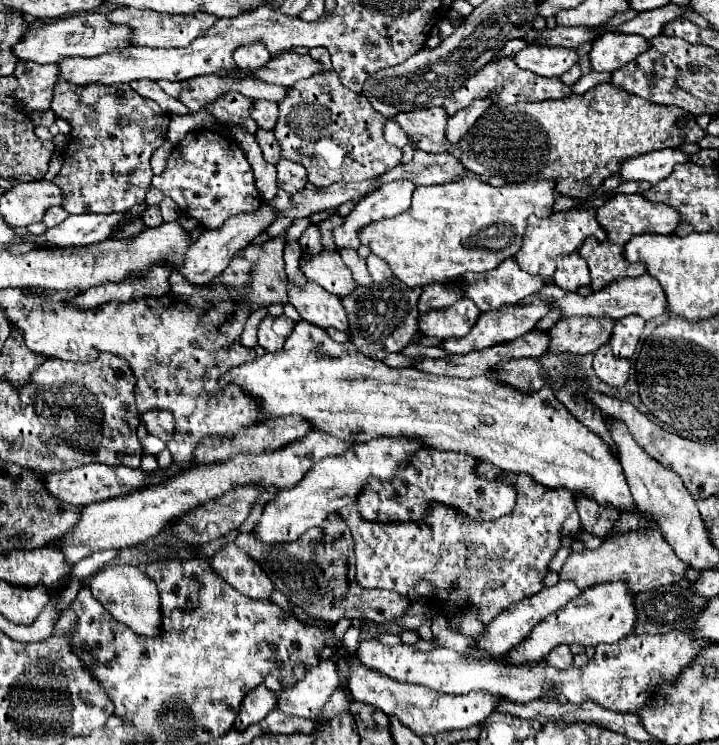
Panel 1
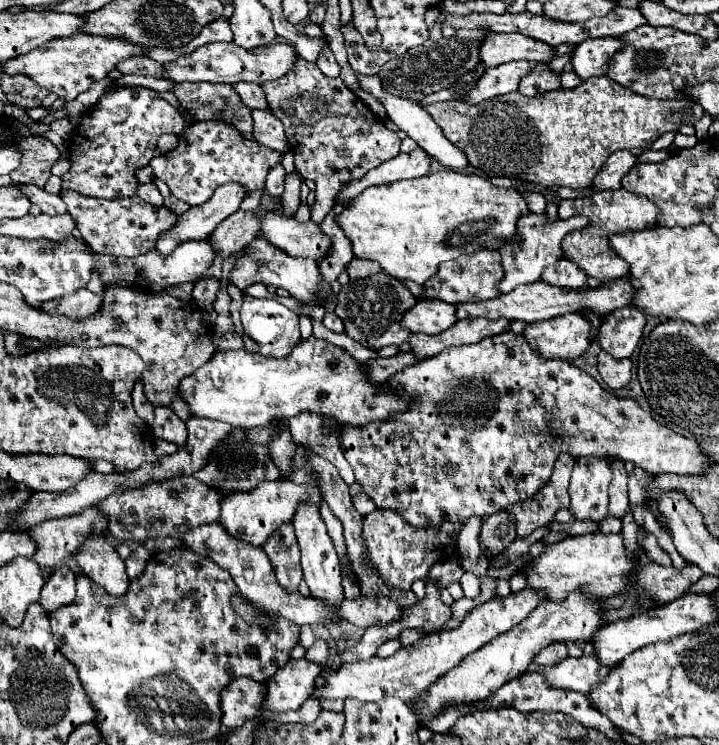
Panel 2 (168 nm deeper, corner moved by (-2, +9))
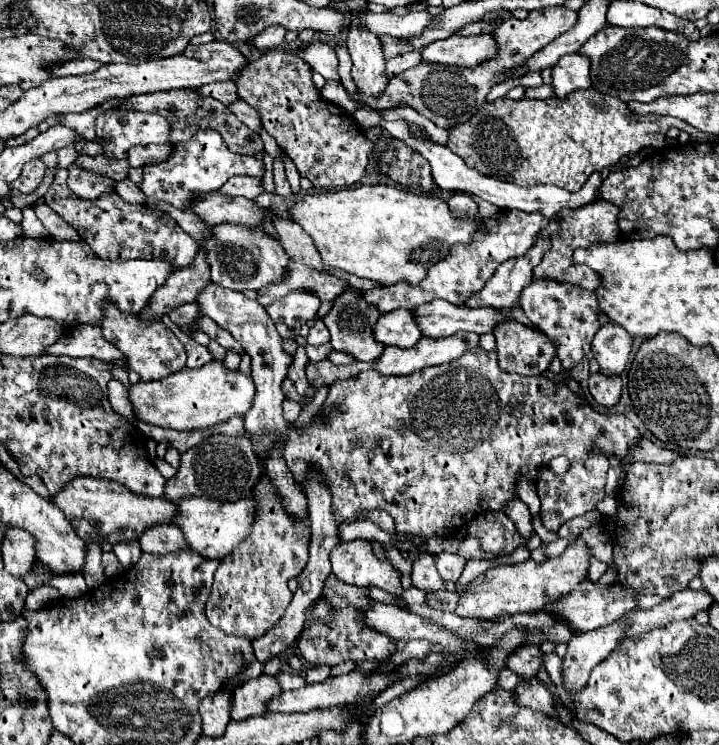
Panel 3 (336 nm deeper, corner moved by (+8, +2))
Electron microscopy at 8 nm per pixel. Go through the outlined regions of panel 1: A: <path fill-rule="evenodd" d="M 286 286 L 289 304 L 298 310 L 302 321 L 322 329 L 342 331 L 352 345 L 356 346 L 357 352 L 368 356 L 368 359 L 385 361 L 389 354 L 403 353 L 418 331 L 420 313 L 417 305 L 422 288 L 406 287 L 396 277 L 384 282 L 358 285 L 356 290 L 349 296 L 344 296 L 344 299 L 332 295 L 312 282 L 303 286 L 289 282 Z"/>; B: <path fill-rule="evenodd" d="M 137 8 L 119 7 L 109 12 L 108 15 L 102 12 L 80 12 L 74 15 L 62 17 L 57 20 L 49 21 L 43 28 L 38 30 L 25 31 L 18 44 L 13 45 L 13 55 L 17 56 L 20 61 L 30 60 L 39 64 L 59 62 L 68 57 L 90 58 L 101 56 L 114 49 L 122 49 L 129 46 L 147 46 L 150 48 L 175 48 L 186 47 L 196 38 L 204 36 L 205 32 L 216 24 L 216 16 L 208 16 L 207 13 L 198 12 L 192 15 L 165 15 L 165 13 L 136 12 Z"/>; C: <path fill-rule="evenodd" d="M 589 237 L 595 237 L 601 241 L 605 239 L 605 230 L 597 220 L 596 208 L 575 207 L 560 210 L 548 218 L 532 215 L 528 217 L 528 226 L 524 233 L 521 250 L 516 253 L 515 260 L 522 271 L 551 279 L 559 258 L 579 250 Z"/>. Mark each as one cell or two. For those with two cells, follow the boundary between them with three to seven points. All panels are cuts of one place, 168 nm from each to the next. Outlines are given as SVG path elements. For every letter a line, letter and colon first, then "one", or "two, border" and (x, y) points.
A: two, border (342, 299), (341, 304), (347, 318), (348, 335)
B: two, border (107, 15), (112, 22), (124, 24), (131, 28), (128, 39), (133, 44)
C: one

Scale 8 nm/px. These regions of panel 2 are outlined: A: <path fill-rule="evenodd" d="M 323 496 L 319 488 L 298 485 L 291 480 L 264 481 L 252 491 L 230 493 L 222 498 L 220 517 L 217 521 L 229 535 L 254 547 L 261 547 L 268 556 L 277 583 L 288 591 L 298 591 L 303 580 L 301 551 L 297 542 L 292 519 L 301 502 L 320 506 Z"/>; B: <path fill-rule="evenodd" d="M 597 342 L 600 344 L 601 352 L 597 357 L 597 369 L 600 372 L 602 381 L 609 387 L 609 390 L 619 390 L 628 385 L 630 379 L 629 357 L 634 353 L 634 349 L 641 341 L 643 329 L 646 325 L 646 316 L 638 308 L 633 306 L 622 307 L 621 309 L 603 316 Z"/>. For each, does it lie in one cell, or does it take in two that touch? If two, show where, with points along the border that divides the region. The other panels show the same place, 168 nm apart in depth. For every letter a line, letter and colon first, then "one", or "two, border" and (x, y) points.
A: two, border (291, 522), (285, 521), (261, 546)
B: two, border (601, 350), (607, 351), (618, 359), (628, 358)

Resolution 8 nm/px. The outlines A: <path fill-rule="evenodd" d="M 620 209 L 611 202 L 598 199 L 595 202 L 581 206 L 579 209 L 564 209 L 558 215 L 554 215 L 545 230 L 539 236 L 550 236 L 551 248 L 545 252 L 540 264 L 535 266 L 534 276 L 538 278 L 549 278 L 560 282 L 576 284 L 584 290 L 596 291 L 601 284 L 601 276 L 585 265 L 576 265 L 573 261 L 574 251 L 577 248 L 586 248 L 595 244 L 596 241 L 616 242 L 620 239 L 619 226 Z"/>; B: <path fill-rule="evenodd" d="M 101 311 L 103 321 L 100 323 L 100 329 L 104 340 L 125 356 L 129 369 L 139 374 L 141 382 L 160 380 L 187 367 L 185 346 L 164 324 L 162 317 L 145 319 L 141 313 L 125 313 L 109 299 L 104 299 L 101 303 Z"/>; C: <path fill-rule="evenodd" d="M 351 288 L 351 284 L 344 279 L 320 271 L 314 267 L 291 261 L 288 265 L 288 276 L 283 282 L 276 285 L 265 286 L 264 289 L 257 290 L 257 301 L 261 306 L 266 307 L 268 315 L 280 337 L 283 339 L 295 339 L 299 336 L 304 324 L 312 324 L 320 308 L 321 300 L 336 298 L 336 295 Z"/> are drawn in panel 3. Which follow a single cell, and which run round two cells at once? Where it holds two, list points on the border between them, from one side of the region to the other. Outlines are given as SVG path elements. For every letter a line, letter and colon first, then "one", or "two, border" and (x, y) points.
A: one
B: one
C: two, border (321, 299), (312, 289), (296, 288), (274, 300), (266, 307)

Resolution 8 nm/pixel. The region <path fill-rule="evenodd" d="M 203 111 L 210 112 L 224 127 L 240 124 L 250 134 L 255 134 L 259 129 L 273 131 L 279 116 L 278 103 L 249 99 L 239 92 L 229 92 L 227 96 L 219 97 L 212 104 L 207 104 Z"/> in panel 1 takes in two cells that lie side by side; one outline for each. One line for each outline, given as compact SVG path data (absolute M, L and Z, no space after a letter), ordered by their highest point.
M229 92L227 96L221 96L218 100L212 101L212 104L207 104L203 111L210 112L211 116L215 116L224 127L240 124L245 131L255 134L259 126L252 119L252 107L253 99L240 95L239 92Z
M253 99L251 116L259 129L271 130L276 126L277 117L279 116L278 103Z

